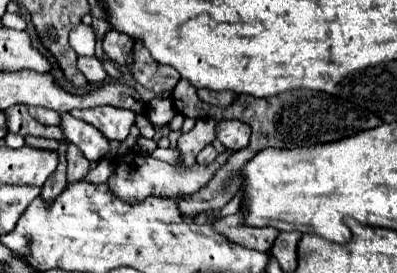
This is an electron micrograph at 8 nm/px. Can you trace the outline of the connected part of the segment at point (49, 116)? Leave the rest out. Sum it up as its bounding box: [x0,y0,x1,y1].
[29,107,61,125]

